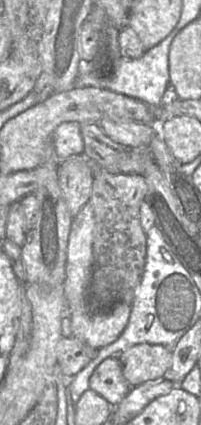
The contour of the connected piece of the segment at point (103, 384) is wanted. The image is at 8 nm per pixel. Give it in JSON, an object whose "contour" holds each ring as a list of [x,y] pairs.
{"contour":[[[108,357],[93,371],[89,389],[103,397],[111,406],[117,407],[131,387],[122,374],[119,360],[116,357]]]}

